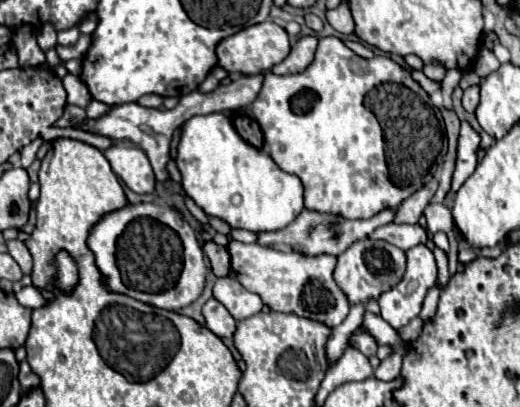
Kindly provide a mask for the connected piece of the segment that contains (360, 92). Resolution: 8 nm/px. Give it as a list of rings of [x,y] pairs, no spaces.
[[[322,37],[316,49],[316,59],[304,73],[298,75],[274,75],[266,73],[262,89],[252,105],[252,117],[258,121],[264,133],[264,151],[272,155],[276,165],[292,175],[298,175],[304,185],[304,205],[308,209],[320,209],[322,213],[336,213],[348,219],[370,219],[382,209],[396,209],[408,199],[420,185],[398,187],[390,181],[382,127],[372,111],[362,101],[364,95],[380,83],[416,83],[406,69],[394,63],[390,57],[362,59],[350,51],[336,37]]]

